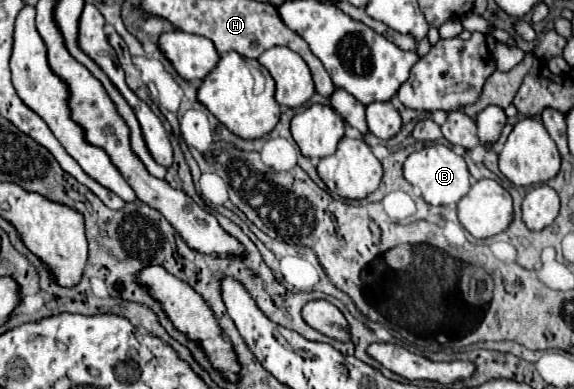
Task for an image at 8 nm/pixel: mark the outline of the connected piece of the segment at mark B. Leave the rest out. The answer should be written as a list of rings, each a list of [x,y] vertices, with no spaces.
[[[427,144],[421,150],[415,150],[413,154],[409,154],[403,164],[403,176],[411,186],[415,186],[421,192],[423,200],[429,202],[431,206],[457,204],[471,186],[469,170],[463,156],[457,156],[451,148],[441,144]]]

